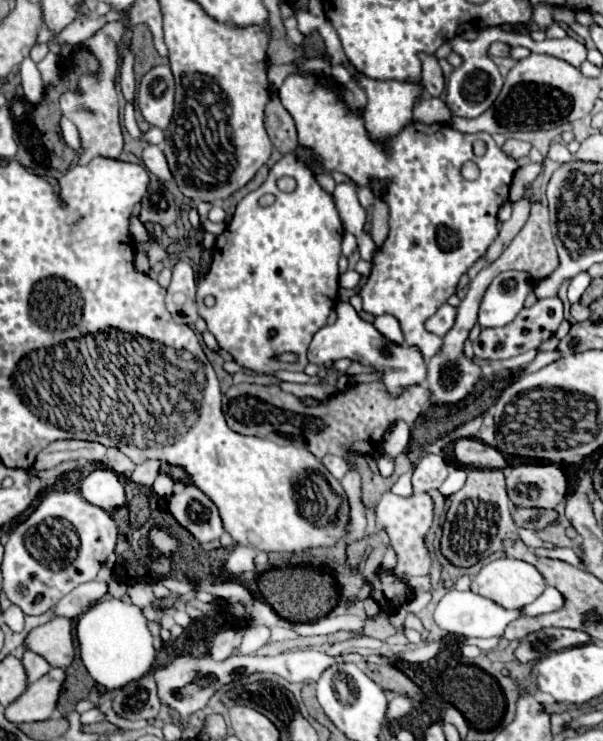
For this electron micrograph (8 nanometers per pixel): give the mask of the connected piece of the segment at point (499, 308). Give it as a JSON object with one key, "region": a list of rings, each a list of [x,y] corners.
{"region":[[[500,272],[488,286],[478,314],[482,328],[498,328],[510,324],[524,308],[524,298],[532,288],[526,272]]]}

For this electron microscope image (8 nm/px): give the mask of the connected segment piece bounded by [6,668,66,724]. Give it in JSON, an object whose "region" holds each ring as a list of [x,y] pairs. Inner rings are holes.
{"region":[[[50,668],[40,680],[32,682],[26,692],[6,708],[8,720],[14,724],[38,722],[56,716],[56,702],[66,680],[64,668]]]}

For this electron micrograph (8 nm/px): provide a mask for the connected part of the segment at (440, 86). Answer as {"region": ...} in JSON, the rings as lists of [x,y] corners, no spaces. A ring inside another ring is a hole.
{"region":[[[424,52],[419,53],[419,58],[422,62],[421,84],[426,88],[426,92],[434,98],[444,94],[446,82],[442,76],[442,68],[438,64],[438,60],[434,56],[428,56]]]}

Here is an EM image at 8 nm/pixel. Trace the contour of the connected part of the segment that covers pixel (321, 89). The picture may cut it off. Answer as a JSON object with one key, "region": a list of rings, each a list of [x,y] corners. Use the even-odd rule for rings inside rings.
{"region":[[[292,72],[280,92],[280,100],[284,108],[290,112],[290,116],[296,122],[298,130],[298,144],[312,154],[316,154],[322,162],[322,166],[330,172],[342,172],[350,176],[360,186],[372,186],[372,182],[382,182],[382,200],[388,204],[390,210],[390,234],[386,242],[376,250],[372,258],[372,272],[368,276],[368,282],[362,286],[360,296],[364,302],[364,310],[378,316],[378,314],[392,314],[398,318],[406,344],[416,344],[426,360],[434,356],[440,350],[442,338],[436,334],[426,332],[424,320],[432,316],[456,290],[456,284],[462,274],[468,272],[468,268],[486,254],[486,248],[496,240],[498,236],[498,210],[504,202],[508,202],[510,184],[514,178],[514,172],[518,170],[518,162],[510,156],[506,156],[492,136],[486,132],[478,134],[464,134],[448,124],[422,124],[414,122],[408,124],[404,130],[400,130],[396,136],[388,140],[372,140],[364,118],[358,112],[352,112],[348,108],[348,102],[344,100],[338,84],[324,74],[308,74],[308,72]],[[480,138],[486,142],[486,154],[484,158],[476,158],[472,152],[472,142]],[[464,162],[476,162],[480,168],[480,176],[474,182],[466,182],[460,174],[460,168]]]}

